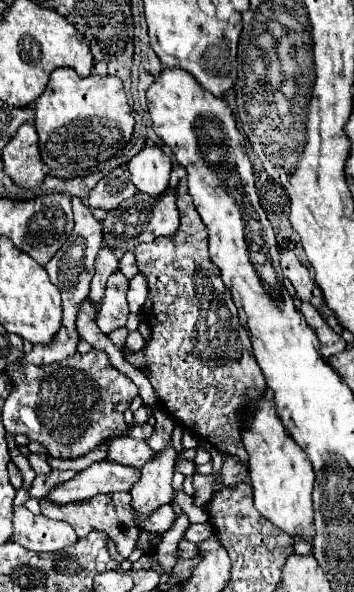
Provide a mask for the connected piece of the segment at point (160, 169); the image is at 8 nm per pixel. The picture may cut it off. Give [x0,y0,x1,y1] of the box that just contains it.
[127,145,171,201]

